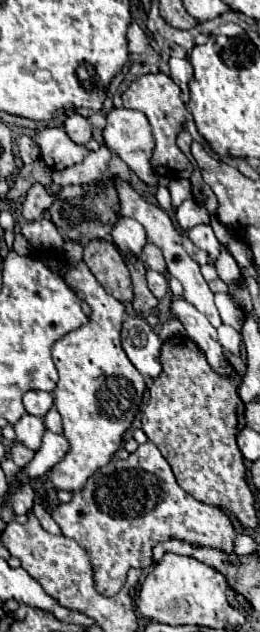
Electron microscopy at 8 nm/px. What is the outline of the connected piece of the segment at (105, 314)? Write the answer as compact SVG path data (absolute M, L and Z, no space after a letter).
M48 263L68 277L74 293L92 309L90 321L84 327L64 335L62 343L58 341L52 347L52 361L58 369L58 383L52 397L64 421L64 437L70 443L70 453L52 467L52 483L56 489L76 493L84 487L86 479L96 469L104 467L122 445L122 435L138 413L146 385L144 377L130 367L130 359L122 355L122 347L118 347L126 313L124 305L102 289L86 263Z

